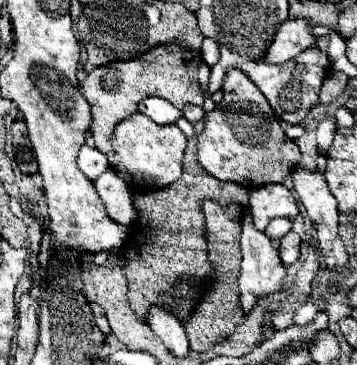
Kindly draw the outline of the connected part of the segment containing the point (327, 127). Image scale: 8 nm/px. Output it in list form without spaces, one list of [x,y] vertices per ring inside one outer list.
[[[328,117],[324,119],[320,125],[318,125],[318,151],[324,155],[330,145],[332,145],[332,139],[334,139],[334,133],[336,133],[336,119],[334,117]]]

